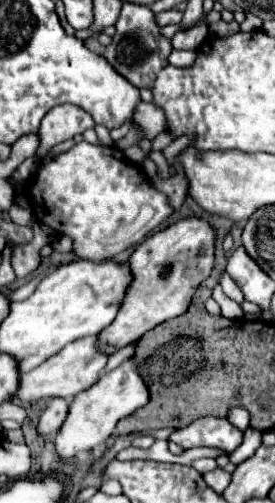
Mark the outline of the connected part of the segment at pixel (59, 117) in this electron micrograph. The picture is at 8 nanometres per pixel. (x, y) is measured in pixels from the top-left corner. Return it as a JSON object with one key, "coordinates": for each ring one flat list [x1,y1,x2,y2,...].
{"coordinates":[[70,104,56,106,54,110,50,110,50,114,46,114,40,124,40,146,36,150,36,156,44,158,52,150,52,146,70,140,88,128,94,128,94,120,84,110,78,110,78,106]]}

